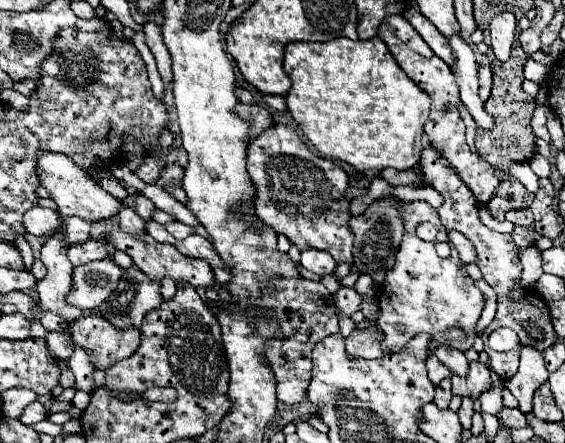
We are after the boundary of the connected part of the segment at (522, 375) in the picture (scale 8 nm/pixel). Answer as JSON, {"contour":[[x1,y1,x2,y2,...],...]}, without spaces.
{"contour":[[521,346,521,366,517,374,505,382,511,394,519,400,521,412,533,410,533,394,541,382,549,378,549,372,543,362,543,354,535,346]]}

